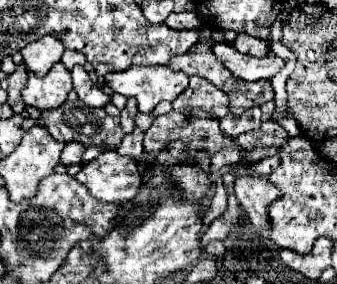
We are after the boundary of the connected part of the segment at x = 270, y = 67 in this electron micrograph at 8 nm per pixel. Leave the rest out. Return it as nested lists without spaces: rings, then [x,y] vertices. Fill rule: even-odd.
[[[214,42],[212,52],[218,56],[218,60],[236,76],[242,80],[268,80],[272,78],[282,66],[282,58],[254,58],[248,54],[240,54],[232,46],[224,42]]]

